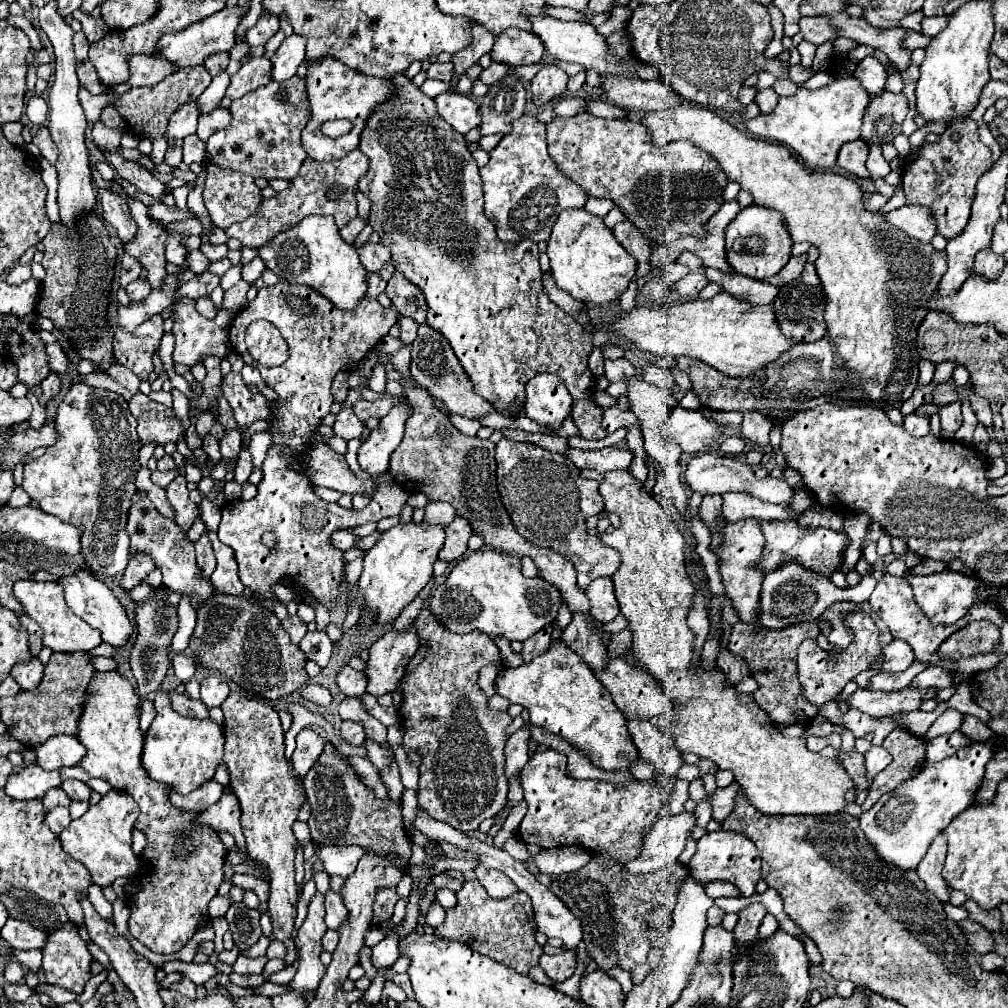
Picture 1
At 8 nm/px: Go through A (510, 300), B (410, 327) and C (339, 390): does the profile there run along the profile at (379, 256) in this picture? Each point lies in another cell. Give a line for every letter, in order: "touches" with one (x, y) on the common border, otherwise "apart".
A: touches (388, 248)
B: apart
C: apart

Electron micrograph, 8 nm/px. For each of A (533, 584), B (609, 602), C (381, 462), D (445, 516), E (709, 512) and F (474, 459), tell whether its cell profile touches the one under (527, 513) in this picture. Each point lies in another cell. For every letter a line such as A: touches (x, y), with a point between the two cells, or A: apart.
A: apart
B: touches (595, 578)
C: apart
D: apart
E: apart
F: touches (523, 536)

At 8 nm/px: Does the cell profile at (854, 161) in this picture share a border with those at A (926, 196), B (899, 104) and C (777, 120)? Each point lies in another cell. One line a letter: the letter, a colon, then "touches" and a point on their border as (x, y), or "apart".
A: apart
B: touches (865, 141)
C: touches (842, 145)

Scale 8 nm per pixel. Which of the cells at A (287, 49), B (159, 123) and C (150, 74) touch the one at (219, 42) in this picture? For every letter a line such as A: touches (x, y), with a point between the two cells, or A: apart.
A: apart
B: touches (190, 66)
C: touches (169, 60)

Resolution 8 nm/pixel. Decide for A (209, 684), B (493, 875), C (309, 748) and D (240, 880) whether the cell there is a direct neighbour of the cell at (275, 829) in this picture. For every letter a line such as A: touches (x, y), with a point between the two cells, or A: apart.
A: touches (226, 697)
B: apart
C: touches (297, 773)
D: touches (268, 892)

